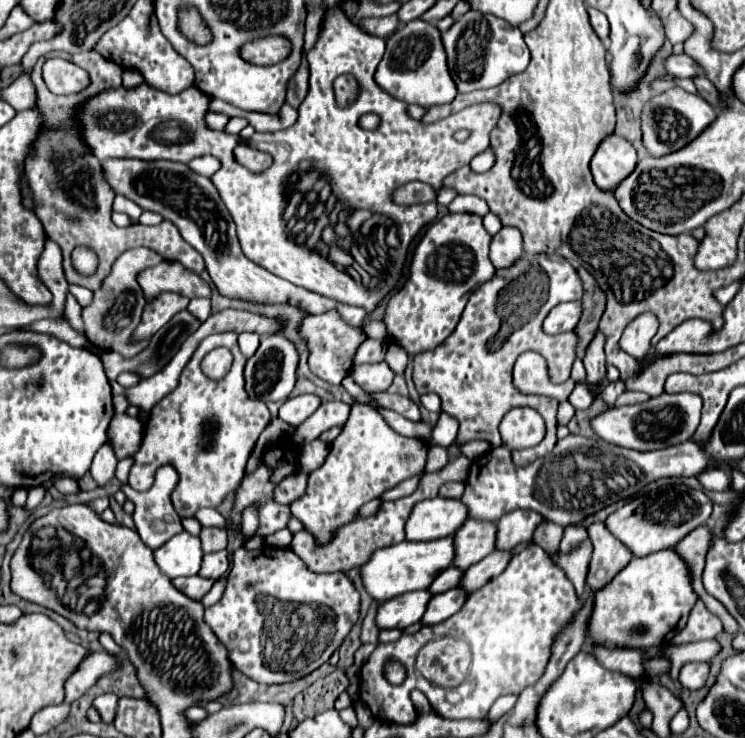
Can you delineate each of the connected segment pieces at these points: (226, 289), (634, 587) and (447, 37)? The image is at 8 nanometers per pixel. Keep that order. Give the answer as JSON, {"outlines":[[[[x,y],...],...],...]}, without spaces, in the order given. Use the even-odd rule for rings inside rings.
{"outlines":[[[[109,159],[105,165],[105,177],[111,185],[111,189],[119,195],[125,195],[127,199],[135,201],[141,209],[159,213],[163,219],[171,221],[181,237],[201,253],[205,267],[211,275],[211,281],[219,289],[221,295],[231,297],[231,299],[247,299],[255,303],[291,303],[299,305],[301,309],[309,313],[325,313],[329,309],[335,309],[341,313],[341,317],[353,325],[361,327],[365,319],[365,309],[345,305],[333,299],[327,299],[319,293],[307,291],[303,287],[297,287],[289,281],[283,281],[281,277],[275,277],[267,269],[259,267],[257,263],[249,261],[237,241],[235,235],[235,223],[225,209],[215,185],[211,179],[197,175],[183,163],[173,163],[173,161],[137,161],[137,159]],[[157,177],[159,177],[159,187],[157,187]]],[[[663,549],[649,557],[633,557],[607,587],[595,593],[595,609],[589,621],[589,637],[607,649],[663,645],[679,633],[699,595],[693,591],[691,571],[675,549]]],[[[473,9],[467,11],[449,27],[449,31],[441,33],[441,39],[447,51],[449,71],[459,93],[497,87],[501,81],[507,81],[529,65],[529,49],[523,41],[523,33],[489,13],[477,13]]]]}

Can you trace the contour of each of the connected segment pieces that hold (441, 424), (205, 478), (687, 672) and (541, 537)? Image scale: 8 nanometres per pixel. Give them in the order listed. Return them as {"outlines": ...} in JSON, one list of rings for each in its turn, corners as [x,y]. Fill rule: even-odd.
{"outlines":[[[[441,413],[437,425],[435,425],[433,431],[431,431],[429,445],[441,445],[441,447],[447,449],[451,443],[455,443],[455,439],[457,439],[457,429],[459,429],[457,419],[451,417],[451,415],[447,415],[447,413]]],[[[225,331],[209,335],[201,341],[193,359],[181,373],[179,385],[149,413],[143,443],[135,455],[135,465],[129,473],[129,485],[135,491],[153,485],[155,471],[163,465],[173,465],[179,473],[179,483],[171,493],[171,501],[179,517],[193,517],[203,507],[217,507],[225,495],[233,493],[245,475],[245,465],[261,431],[271,421],[263,401],[253,401],[245,393],[243,367],[245,357],[237,345],[237,333]],[[227,347],[233,353],[233,367],[225,379],[213,381],[203,375],[199,363],[213,349]]],[[[689,663],[681,669],[681,685],[687,689],[699,689],[705,685],[709,677],[709,665],[707,663]]],[[[545,521],[543,525],[537,527],[537,531],[535,531],[535,535],[533,535],[533,541],[535,541],[537,545],[541,545],[541,547],[545,549],[545,553],[553,555],[553,553],[557,553],[557,549],[559,549],[561,533],[563,533],[563,529],[561,529],[559,525],[555,525],[555,523],[551,523],[551,521]]]]}

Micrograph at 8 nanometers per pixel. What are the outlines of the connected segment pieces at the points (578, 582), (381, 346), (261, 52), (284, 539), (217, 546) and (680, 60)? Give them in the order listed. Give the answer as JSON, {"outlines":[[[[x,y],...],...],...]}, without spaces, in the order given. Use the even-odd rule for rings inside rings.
{"outlines":[[[[585,541],[569,555],[561,555],[561,553],[553,555],[553,561],[565,571],[567,579],[577,589],[577,597],[583,597],[583,593],[585,593],[585,577],[587,577],[591,553],[593,553],[593,545],[591,545],[591,541]]],[[[367,339],[355,355],[355,365],[359,363],[379,363],[385,359],[385,343],[377,339]]],[[[261,37],[241,47],[241,59],[255,65],[281,63],[291,53],[291,41],[287,37]]],[[[283,529],[283,531],[275,533],[275,535],[269,535],[269,537],[265,537],[265,541],[267,541],[269,545],[277,545],[277,547],[288,547],[292,537],[293,534],[288,529]]],[[[203,527],[199,535],[203,543],[203,553],[215,553],[227,547],[227,531],[217,527]]],[[[671,55],[665,63],[667,73],[677,77],[677,79],[693,79],[697,75],[701,75],[701,67],[689,57],[689,55]]]]}

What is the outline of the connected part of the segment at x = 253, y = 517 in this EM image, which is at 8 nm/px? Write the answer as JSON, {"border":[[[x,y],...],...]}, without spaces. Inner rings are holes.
{"border":[[[253,505],[251,509],[243,511],[243,527],[241,527],[243,541],[247,541],[249,537],[253,537],[255,529],[257,529],[257,511],[255,511],[255,505]]]}

